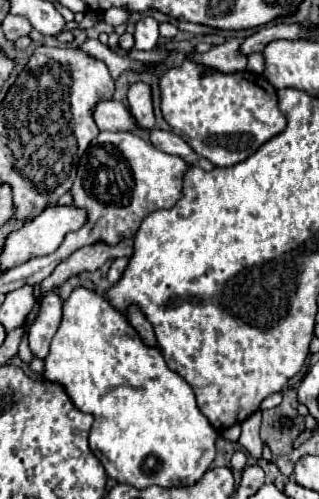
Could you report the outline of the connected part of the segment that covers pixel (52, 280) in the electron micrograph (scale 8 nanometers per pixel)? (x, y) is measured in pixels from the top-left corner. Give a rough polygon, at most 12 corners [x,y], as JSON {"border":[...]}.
{"border":[[132,238],[78,248],[42,282],[42,296],[106,260],[132,256]]}

